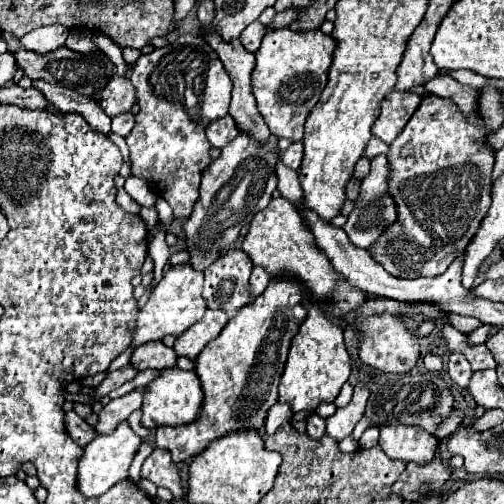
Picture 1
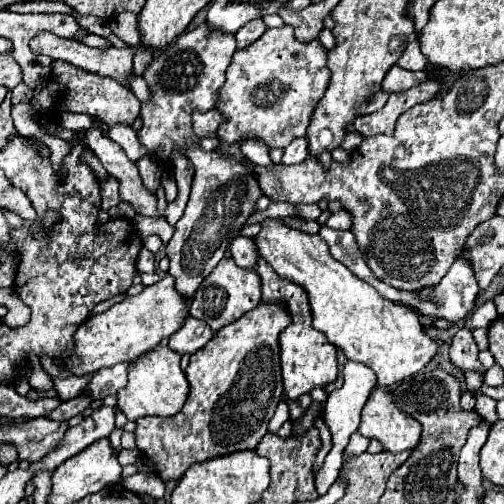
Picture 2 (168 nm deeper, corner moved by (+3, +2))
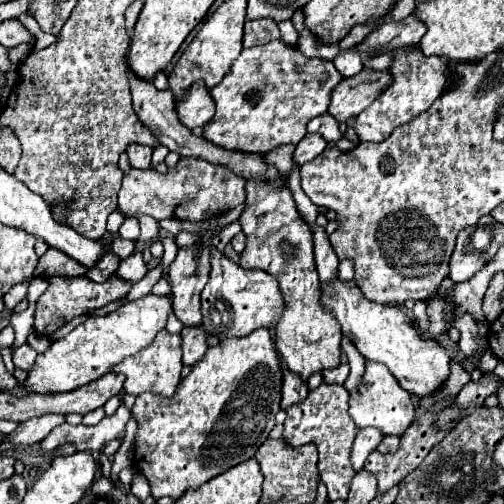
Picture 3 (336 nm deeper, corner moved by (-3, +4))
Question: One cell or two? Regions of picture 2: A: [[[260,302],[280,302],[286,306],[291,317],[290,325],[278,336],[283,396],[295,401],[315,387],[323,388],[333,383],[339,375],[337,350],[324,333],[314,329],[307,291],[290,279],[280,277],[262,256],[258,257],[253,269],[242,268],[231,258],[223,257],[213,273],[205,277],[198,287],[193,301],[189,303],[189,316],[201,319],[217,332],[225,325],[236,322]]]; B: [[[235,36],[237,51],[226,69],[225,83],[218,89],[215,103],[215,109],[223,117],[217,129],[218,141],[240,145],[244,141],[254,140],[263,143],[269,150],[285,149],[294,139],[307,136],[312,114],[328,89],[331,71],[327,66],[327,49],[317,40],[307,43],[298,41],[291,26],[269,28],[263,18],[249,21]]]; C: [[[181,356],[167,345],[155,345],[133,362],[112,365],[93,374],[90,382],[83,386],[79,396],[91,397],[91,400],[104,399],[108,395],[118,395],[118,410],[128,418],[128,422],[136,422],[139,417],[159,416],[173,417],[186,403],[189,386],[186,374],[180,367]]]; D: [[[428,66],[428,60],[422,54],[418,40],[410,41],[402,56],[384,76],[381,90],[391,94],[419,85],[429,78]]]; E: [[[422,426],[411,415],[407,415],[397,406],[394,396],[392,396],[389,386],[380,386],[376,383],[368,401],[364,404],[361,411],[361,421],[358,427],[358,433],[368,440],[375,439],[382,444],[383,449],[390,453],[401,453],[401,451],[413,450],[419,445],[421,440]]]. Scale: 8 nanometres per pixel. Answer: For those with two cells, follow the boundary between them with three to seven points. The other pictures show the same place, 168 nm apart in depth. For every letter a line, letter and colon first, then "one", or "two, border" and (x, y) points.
A: two, border (253, 268), (260, 278), (261, 301)
B: two, border (268, 27), (256, 40), (244, 48), (237, 49)
C: two, border (131, 362), (127, 368), (127, 381), (117, 393)
D: two, border (394, 64), (408, 70), (426, 70)
E: one

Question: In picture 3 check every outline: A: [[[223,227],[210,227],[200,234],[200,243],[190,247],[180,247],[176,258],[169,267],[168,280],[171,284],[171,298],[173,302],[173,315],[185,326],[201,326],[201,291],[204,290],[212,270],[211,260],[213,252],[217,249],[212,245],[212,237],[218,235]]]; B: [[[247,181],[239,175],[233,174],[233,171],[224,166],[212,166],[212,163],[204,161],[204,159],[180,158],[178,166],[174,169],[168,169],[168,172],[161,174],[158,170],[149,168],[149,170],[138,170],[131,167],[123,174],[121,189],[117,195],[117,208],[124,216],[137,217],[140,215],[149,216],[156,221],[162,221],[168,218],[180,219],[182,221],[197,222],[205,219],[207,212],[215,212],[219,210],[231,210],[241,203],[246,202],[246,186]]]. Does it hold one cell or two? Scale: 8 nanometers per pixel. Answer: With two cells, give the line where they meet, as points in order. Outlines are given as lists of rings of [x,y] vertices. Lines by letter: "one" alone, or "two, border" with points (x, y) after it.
A: one
B: one

